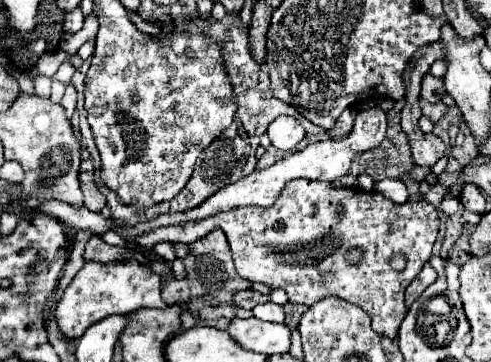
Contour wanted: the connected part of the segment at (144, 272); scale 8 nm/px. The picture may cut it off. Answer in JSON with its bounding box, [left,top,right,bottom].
[58,261,168,339]

